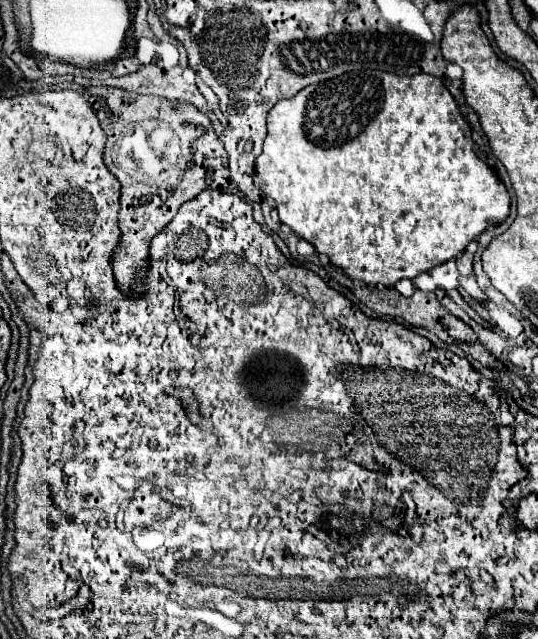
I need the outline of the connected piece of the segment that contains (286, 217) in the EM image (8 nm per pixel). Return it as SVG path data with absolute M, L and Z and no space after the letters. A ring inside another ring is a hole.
M351 71L335 79L307 85L301 93L287 101L279 101L267 115L267 137L263 151L255 161L255 185L275 201L281 223L291 227L299 237L309 241L317 253L327 255L329 261L345 271L345 275L363 285L383 283L393 287L401 279L415 279L419 273L433 269L449 259L455 259L467 243L471 243L489 225L503 223L509 215L509 193L501 179L479 159L477 147L471 139L471 129L459 113L459 105L451 97L443 79L433 75L399 77L385 71Z

